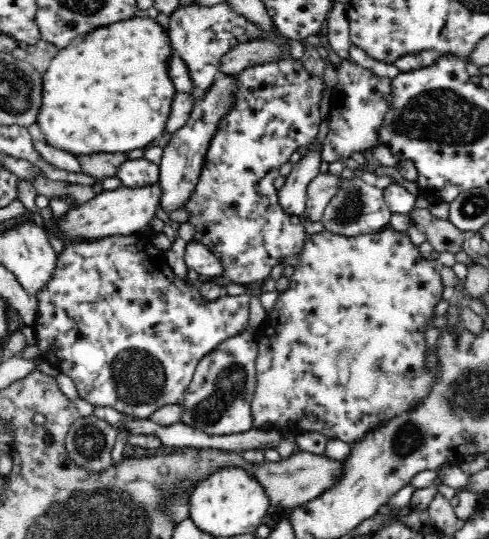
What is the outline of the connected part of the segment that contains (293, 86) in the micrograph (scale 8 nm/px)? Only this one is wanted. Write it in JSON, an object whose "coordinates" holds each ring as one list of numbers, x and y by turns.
{"coordinates":[[287,52,279,59,247,65,229,76,235,80,235,103,231,103,231,109,227,109,217,123,198,183,185,208,189,211,188,222,195,225,194,239,204,243,219,258,222,275,235,284,256,286,269,279,279,257,291,257,303,249,303,219,284,213,273,181,293,153,303,146,310,147,316,141,323,121,319,103,325,84,321,75,304,68,301,57,293,58]]}

